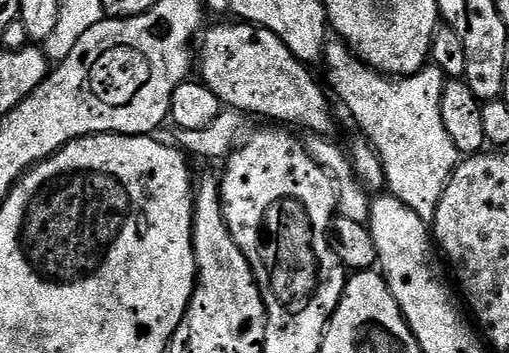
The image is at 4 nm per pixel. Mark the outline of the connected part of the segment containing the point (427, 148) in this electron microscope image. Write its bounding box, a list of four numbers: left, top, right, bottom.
[324,37,459,225]

